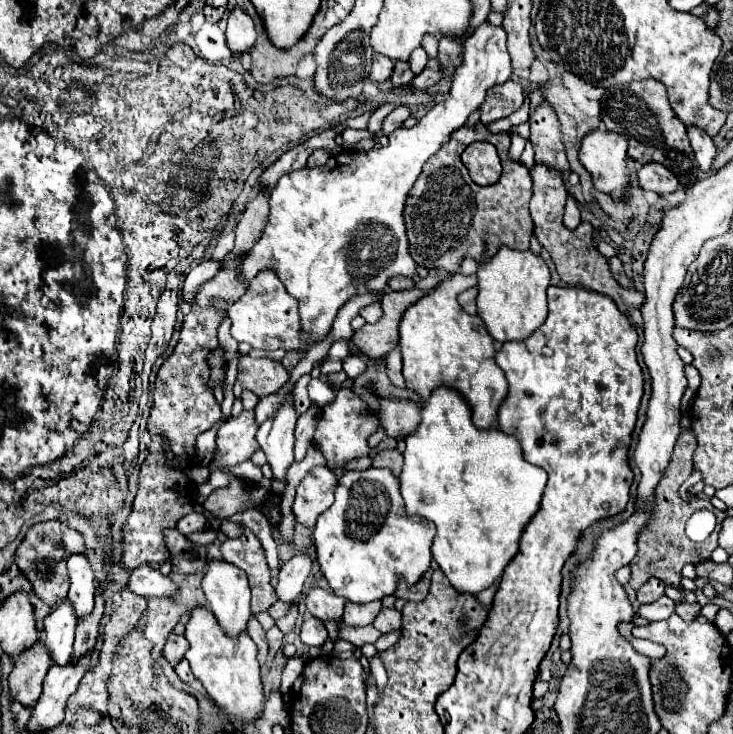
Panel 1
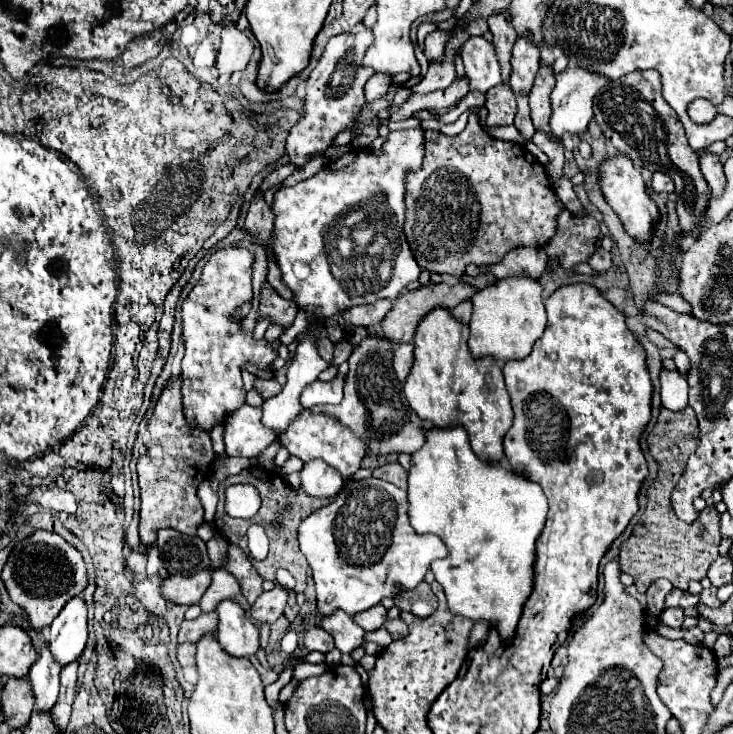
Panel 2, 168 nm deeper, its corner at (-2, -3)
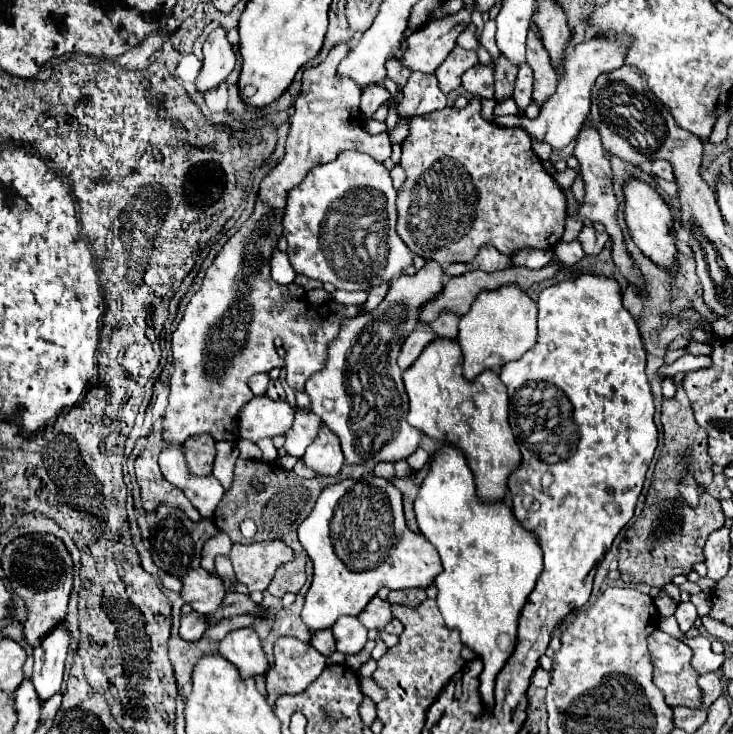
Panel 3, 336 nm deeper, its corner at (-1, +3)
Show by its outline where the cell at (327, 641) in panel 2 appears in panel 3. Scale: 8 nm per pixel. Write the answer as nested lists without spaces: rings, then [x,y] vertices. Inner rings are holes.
[[[316,630],[312,632],[310,636],[310,644],[324,656],[330,656],[332,652],[336,652],[336,642],[334,642],[334,636],[332,636],[332,630]]]

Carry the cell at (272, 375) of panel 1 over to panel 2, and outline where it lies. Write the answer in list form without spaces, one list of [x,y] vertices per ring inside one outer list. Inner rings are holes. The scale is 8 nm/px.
[[[271,378],[271,380],[257,380],[255,390],[267,400],[267,398],[273,398],[277,392],[281,392],[281,386],[279,386],[279,382],[275,378]]]

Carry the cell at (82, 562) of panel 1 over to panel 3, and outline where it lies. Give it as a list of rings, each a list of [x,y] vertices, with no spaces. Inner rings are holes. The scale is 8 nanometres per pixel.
[[[62,622],[56,626],[40,646],[34,648],[34,672],[32,682],[36,692],[40,694],[40,700],[48,700],[52,694],[60,692],[62,676],[64,676],[64,664],[70,648],[70,630]]]

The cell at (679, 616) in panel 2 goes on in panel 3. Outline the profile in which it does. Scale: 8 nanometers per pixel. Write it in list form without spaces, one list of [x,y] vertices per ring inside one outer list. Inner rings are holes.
[[[680,602],[678,604],[678,608],[676,608],[676,620],[678,620],[678,626],[680,626],[680,630],[682,632],[686,632],[686,630],[690,630],[692,628],[692,624],[694,624],[694,620],[698,618],[698,614],[696,614],[696,608],[694,608],[694,604],[692,602]]]

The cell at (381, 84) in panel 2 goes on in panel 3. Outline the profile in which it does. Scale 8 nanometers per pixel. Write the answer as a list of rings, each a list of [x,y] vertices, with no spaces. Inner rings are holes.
[[[370,84],[364,86],[362,90],[362,104],[360,110],[364,114],[364,118],[372,118],[372,114],[390,98],[390,92],[386,90],[384,84]]]

